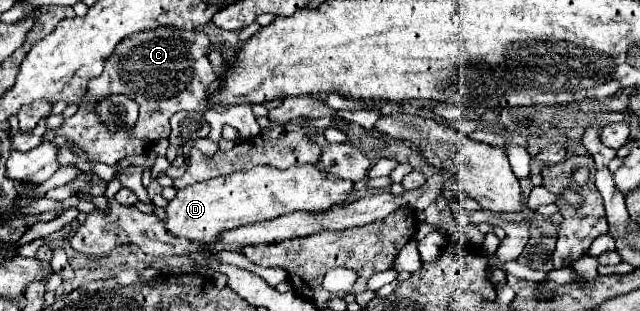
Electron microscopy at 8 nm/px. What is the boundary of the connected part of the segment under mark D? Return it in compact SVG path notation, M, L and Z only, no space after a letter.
M314 164L292 166L288 170L258 166L178 190L166 206L166 230L174 236L186 236L192 242L216 244L222 232L240 224L264 222L296 210L328 210L334 204L346 202L350 192L354 192L352 182L334 178Z

